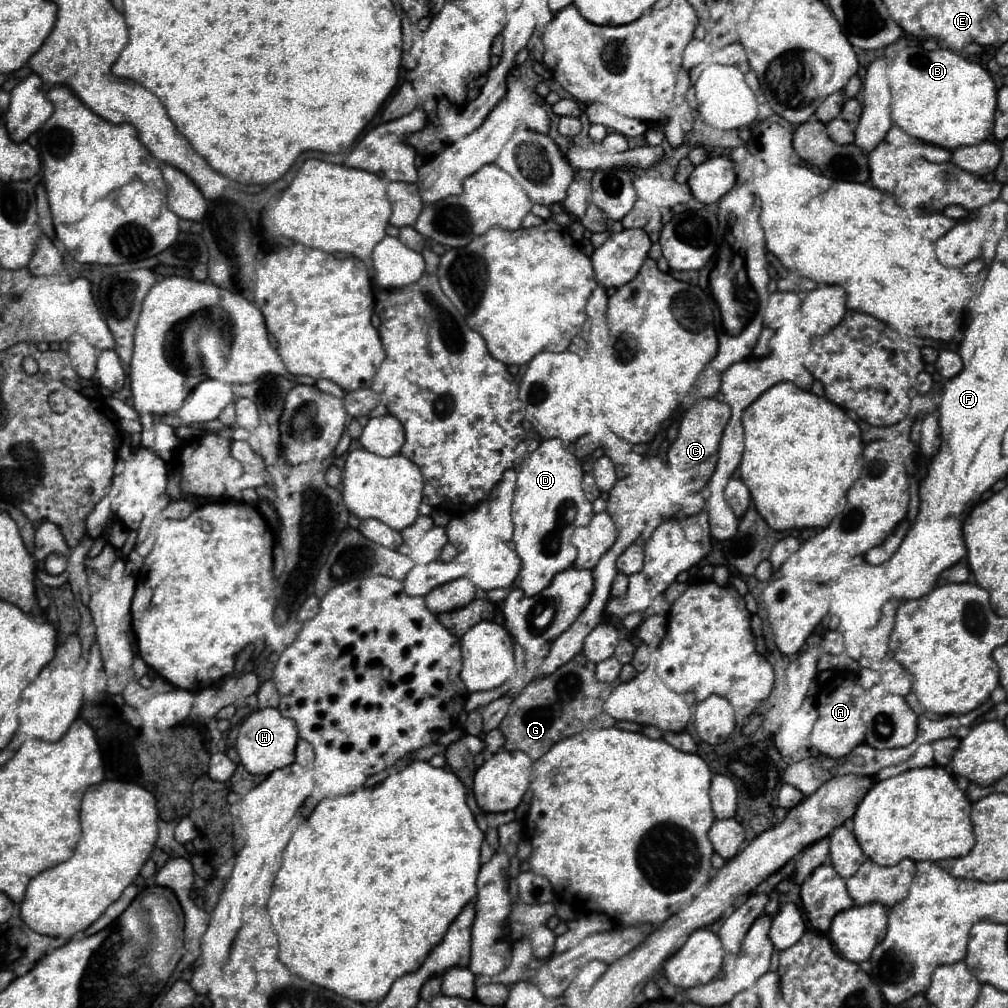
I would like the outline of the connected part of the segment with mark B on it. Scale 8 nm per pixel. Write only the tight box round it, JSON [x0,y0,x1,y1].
[887,47,997,149]

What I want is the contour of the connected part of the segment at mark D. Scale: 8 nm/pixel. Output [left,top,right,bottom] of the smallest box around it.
[513,439,593,595]

